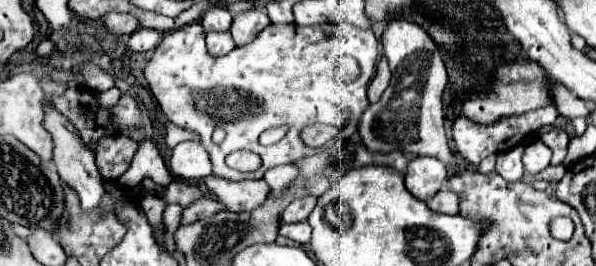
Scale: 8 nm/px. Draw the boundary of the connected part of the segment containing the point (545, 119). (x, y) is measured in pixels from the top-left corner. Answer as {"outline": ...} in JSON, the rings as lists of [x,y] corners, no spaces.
{"outline":[[[546,105],[546,107],[540,107],[540,109],[534,109],[530,113],[522,113],[522,115],[514,115],[514,117],[506,117],[494,125],[476,125],[472,121],[468,121],[464,115],[458,115],[454,119],[454,125],[452,125],[452,137],[454,137],[454,143],[456,143],[456,151],[458,155],[472,163],[472,165],[478,165],[482,159],[486,159],[488,155],[494,155],[494,153],[500,153],[502,149],[510,151],[514,149],[520,141],[524,141],[524,137],[536,133],[540,127],[544,125],[554,125],[558,117],[558,111],[554,105]]]}

